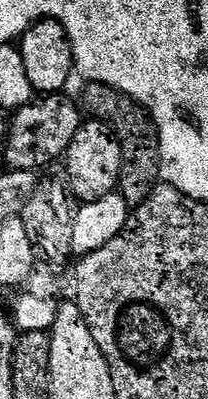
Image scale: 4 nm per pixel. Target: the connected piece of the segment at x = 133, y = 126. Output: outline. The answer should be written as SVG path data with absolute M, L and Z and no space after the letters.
M87 82L84 87L83 98L81 97L82 109L94 121L104 122L115 133L115 139L121 144L123 167L119 177L118 193L123 195L128 207L139 206L151 195L153 188L161 182L159 130L155 127L155 121L151 119L151 113L140 102L125 96L125 92L109 84Z

